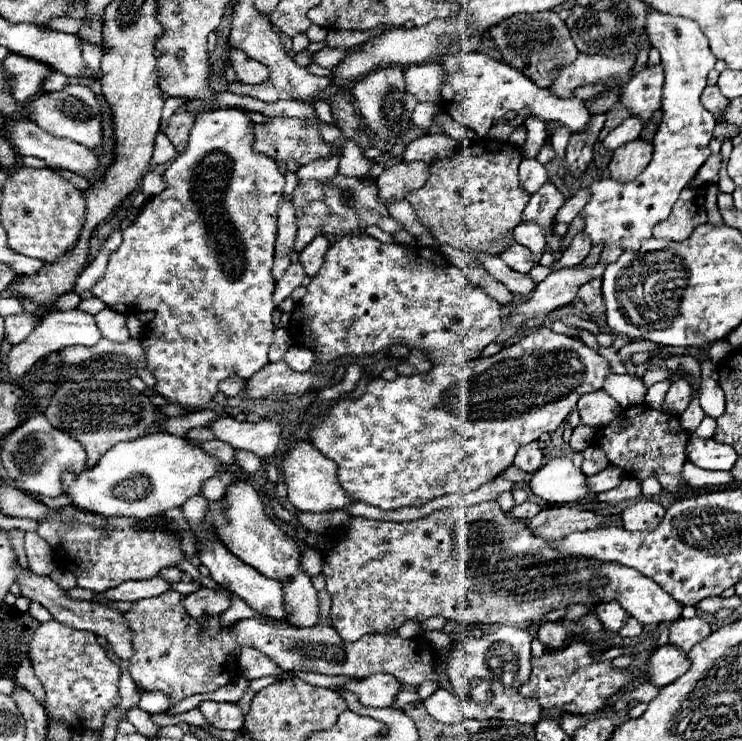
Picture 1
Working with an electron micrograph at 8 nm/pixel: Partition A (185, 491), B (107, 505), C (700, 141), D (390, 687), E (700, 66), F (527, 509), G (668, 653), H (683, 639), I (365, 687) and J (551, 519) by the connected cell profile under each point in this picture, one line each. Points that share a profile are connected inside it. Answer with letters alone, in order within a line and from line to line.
A B
C E
D I
F
G
H
J

